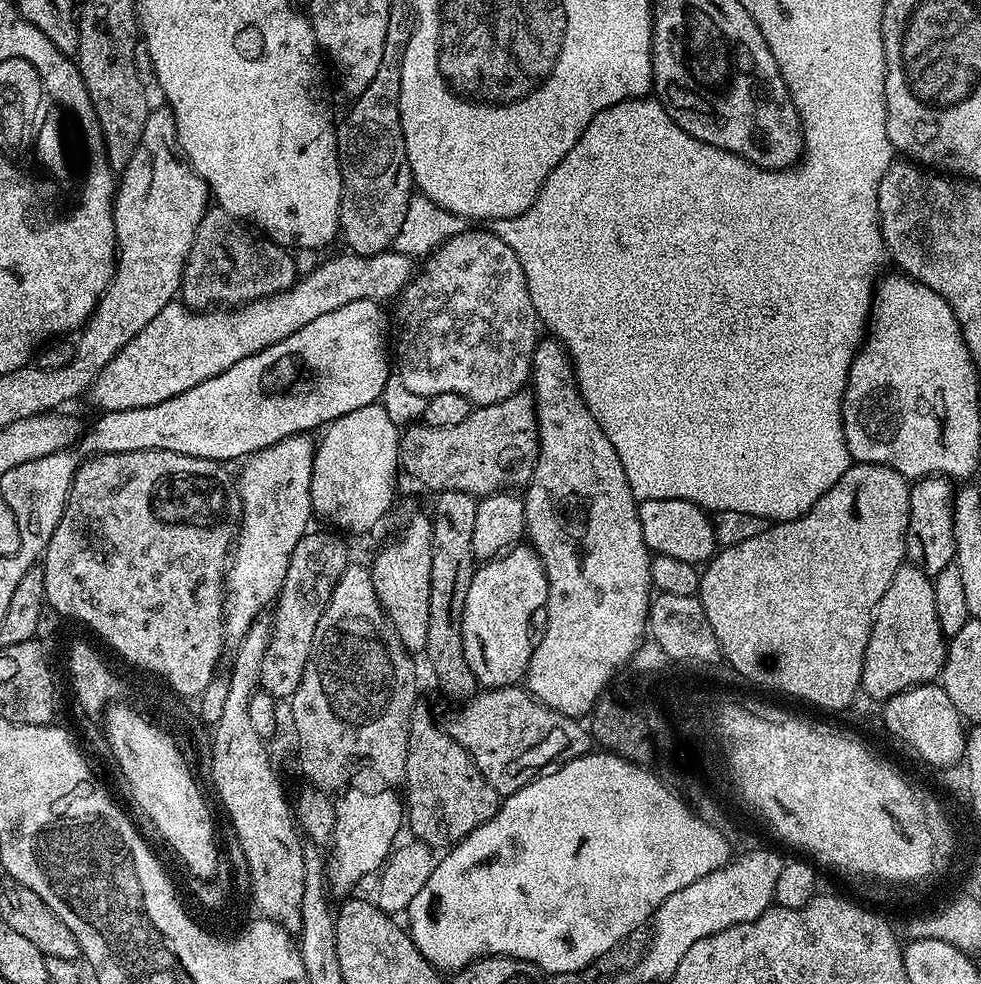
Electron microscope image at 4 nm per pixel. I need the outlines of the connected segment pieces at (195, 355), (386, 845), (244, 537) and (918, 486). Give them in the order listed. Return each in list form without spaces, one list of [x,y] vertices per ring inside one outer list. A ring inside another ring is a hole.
[[[387,250],[373,256],[345,255],[334,256],[330,260],[321,259],[312,272],[301,275],[291,288],[273,296],[263,296],[261,300],[250,300],[239,306],[220,306],[215,310],[197,310],[183,302],[162,306],[162,310],[158,310],[158,314],[154,314],[154,318],[150,318],[150,322],[146,322],[146,326],[142,326],[142,330],[138,330],[138,334],[134,334],[134,338],[130,338],[130,342],[126,342],[126,346],[122,346],[122,350],[118,350],[112,361],[96,375],[96,381],[90,389],[90,397],[92,396],[101,413],[157,406],[160,402],[172,399],[175,395],[222,374],[236,362],[241,362],[242,358],[270,347],[272,343],[282,342],[314,318],[338,310],[348,302],[357,302],[358,299],[387,302],[388,299],[391,301],[399,297],[414,275],[413,257],[395,250]]]
[[[349,787],[341,800],[335,801],[336,821],[333,840],[326,856],[326,883],[333,897],[344,898],[363,876],[375,873],[384,867],[396,843],[400,824],[406,820],[406,804],[395,796],[395,791],[363,792],[360,788]]]
[[[308,434],[282,438],[276,445],[260,449],[248,456],[240,465],[240,477],[234,480],[234,488],[240,498],[240,525],[230,552],[226,573],[226,603],[224,605],[224,634],[229,641],[239,642],[255,620],[261,619],[264,607],[279,597],[286,582],[286,570],[290,566],[290,554],[294,546],[309,531],[314,513],[311,504],[311,472],[314,470],[317,445]]]
[[[926,476],[910,487],[910,522],[906,534],[906,556],[911,563],[935,578],[956,559],[956,535],[954,534],[953,481],[947,476]]]

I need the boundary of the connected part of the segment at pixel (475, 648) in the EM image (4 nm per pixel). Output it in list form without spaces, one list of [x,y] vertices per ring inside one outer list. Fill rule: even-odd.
[[[513,546],[503,556],[497,556],[495,560],[481,563],[477,567],[474,578],[470,578],[470,591],[466,593],[466,610],[462,610],[462,650],[466,666],[470,666],[481,689],[516,686],[525,679],[534,647],[532,619],[536,611],[539,608],[541,611],[547,602],[548,579],[535,548]]]

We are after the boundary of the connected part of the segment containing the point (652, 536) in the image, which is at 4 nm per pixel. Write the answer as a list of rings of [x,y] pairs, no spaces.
[[[658,498],[639,501],[638,522],[642,526],[642,538],[649,553],[678,558],[678,562],[700,566],[711,560],[717,551],[713,517],[700,505],[689,500]]]

